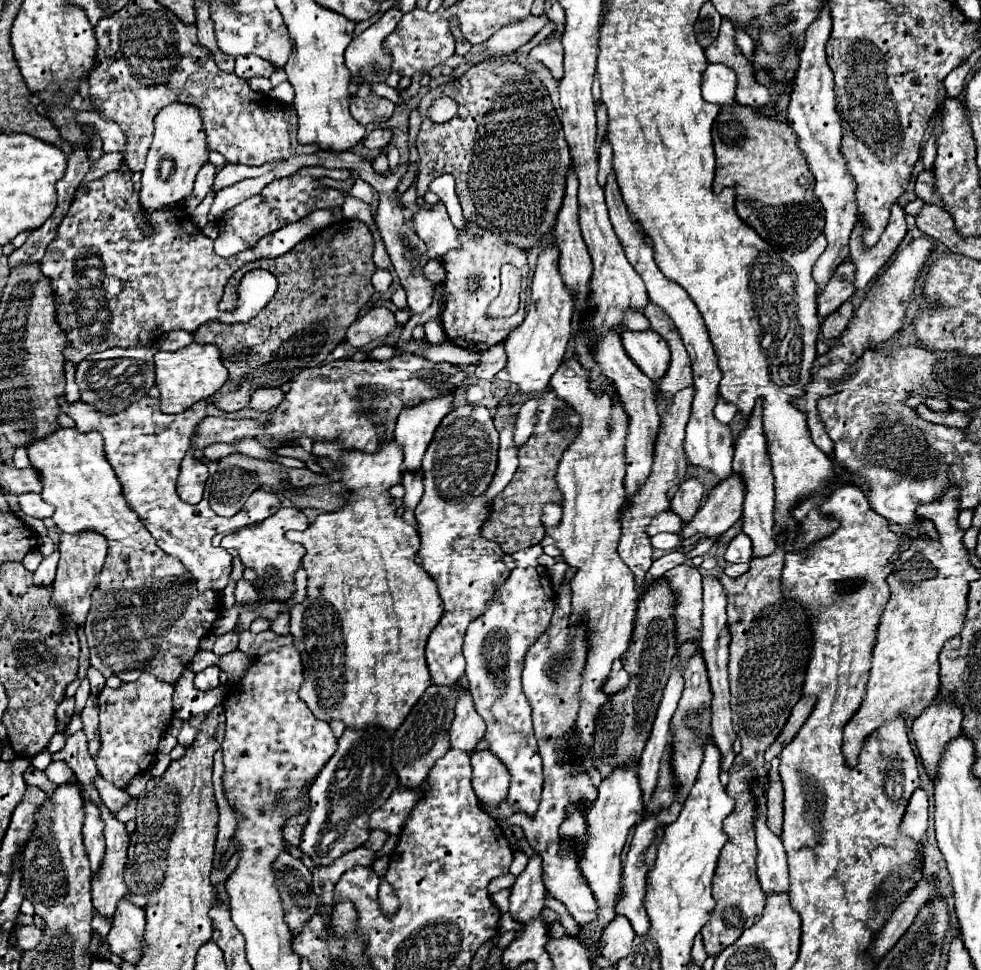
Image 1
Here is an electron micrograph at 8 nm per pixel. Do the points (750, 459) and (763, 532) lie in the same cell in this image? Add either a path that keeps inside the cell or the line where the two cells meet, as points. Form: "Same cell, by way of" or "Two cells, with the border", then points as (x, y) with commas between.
Same cell, by way of (750, 472), (755, 515), (760, 532)

